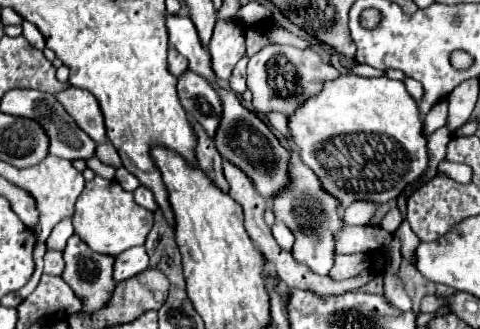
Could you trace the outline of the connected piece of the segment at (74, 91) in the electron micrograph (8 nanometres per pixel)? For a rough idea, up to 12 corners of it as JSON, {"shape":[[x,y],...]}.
{"shape":[[67,87],[55,99],[95,141],[105,143],[97,99]]}

